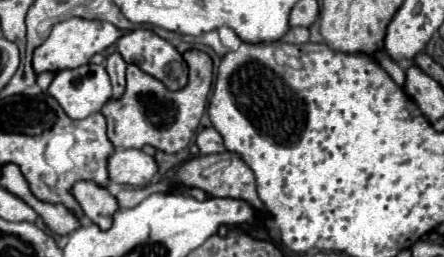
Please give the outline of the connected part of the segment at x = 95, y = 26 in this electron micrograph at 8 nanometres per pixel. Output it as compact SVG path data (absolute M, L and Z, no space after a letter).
M70 18L66 22L60 22L54 26L52 34L48 36L48 40L38 46L34 50L34 70L36 74L42 74L46 70L52 72L60 72L60 70L68 70L68 68L78 68L82 64L88 64L88 60L98 54L104 52L108 46L112 46L120 36L124 34L124 30L116 28L110 22L100 22L100 20L82 20L82 18Z

